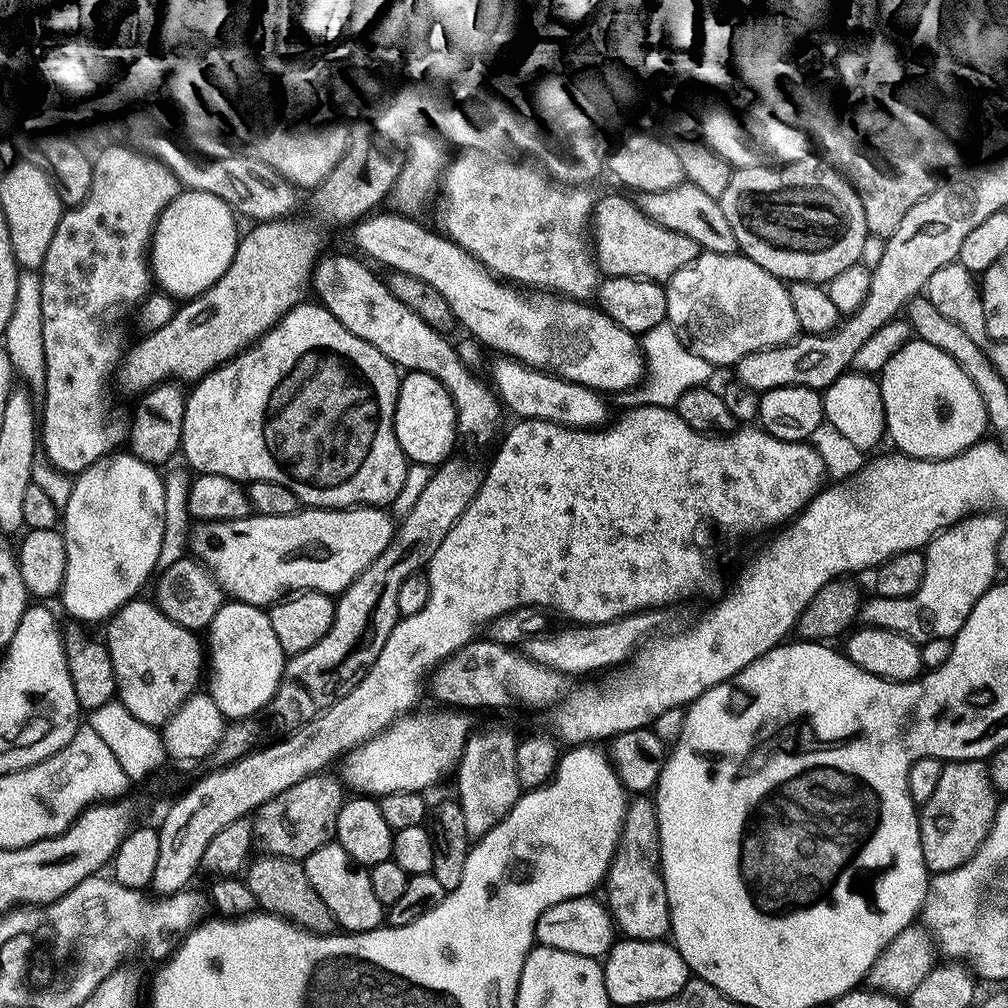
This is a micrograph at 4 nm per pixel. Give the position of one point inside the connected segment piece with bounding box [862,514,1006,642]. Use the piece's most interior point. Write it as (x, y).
(960, 565)

